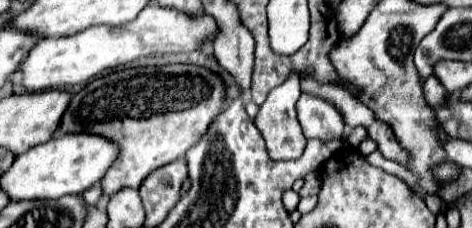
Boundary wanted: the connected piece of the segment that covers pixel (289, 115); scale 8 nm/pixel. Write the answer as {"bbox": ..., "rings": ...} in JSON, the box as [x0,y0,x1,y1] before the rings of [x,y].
{"bbox":[255,75,307,161],"rings":[[[291,75],[283,85],[275,87],[269,93],[267,101],[259,109],[259,115],[255,117],[255,127],[261,131],[261,135],[267,143],[267,151],[269,151],[271,159],[275,159],[275,161],[291,161],[291,159],[299,159],[303,155],[307,139],[301,131],[301,125],[299,125],[297,113],[295,113],[295,103],[297,103],[299,95],[301,95],[299,79],[297,79],[297,75]]]}

